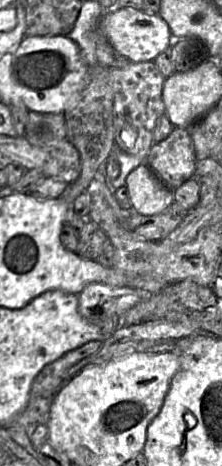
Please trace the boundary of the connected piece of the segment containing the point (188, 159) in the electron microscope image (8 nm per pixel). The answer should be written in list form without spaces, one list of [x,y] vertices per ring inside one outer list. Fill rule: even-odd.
[[[174,127],[168,137],[153,143],[145,163],[172,190],[193,178],[197,157],[189,130]]]

